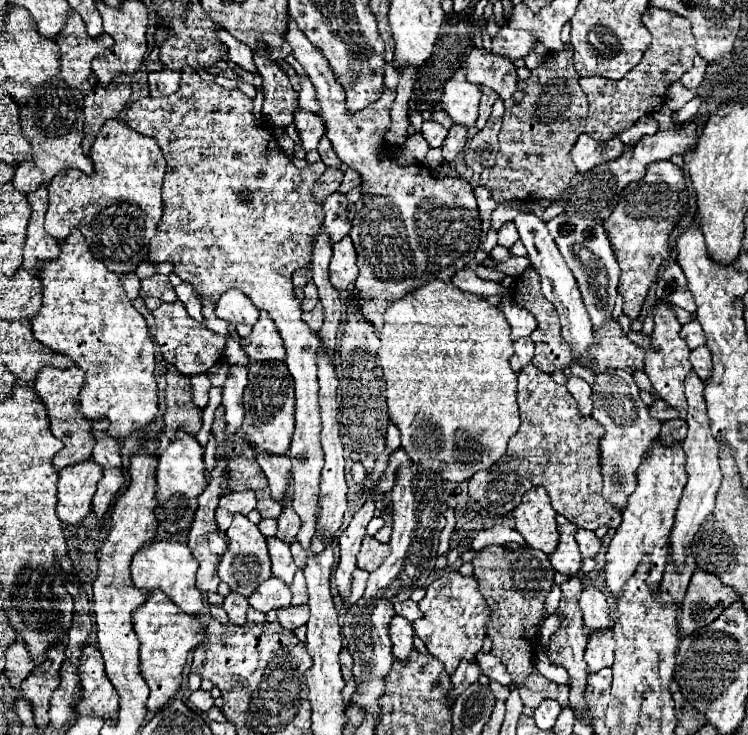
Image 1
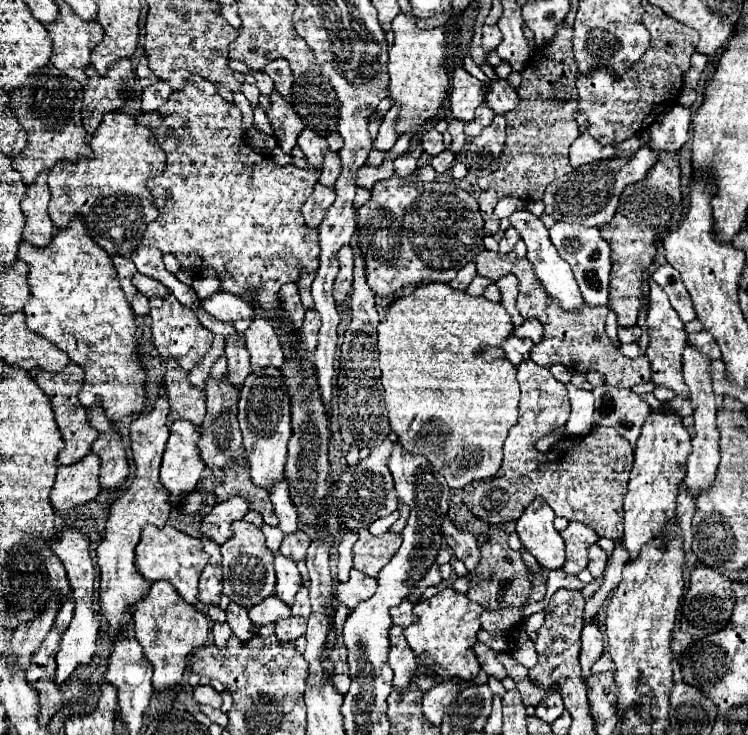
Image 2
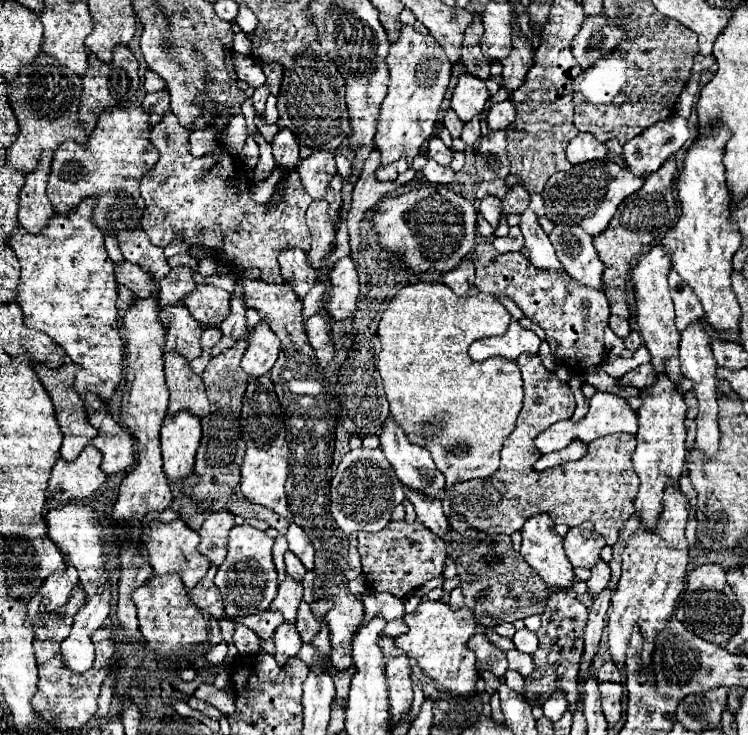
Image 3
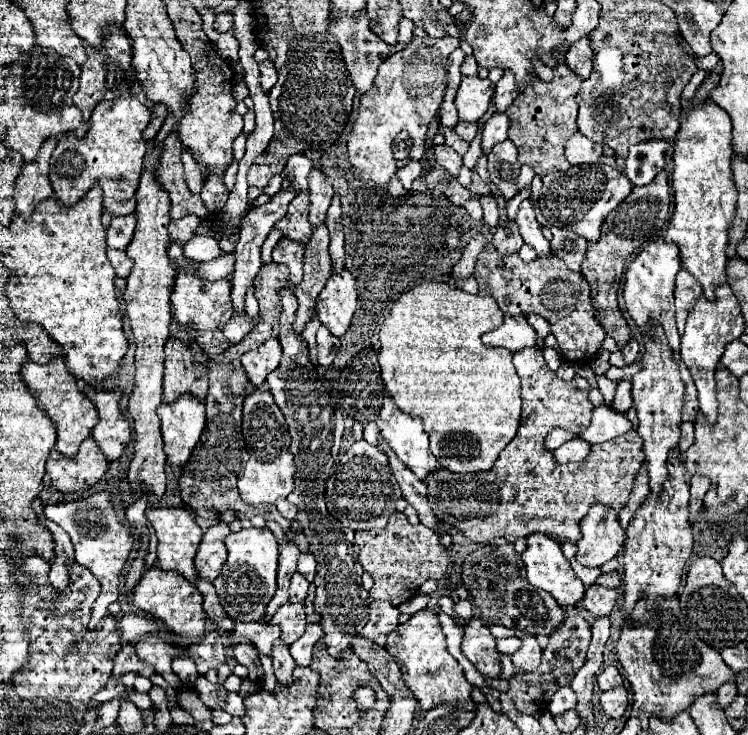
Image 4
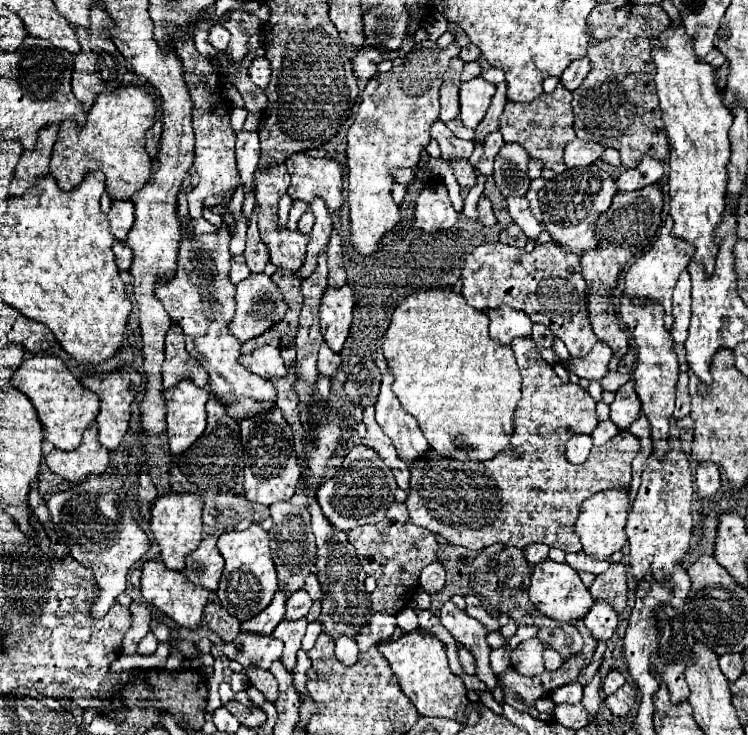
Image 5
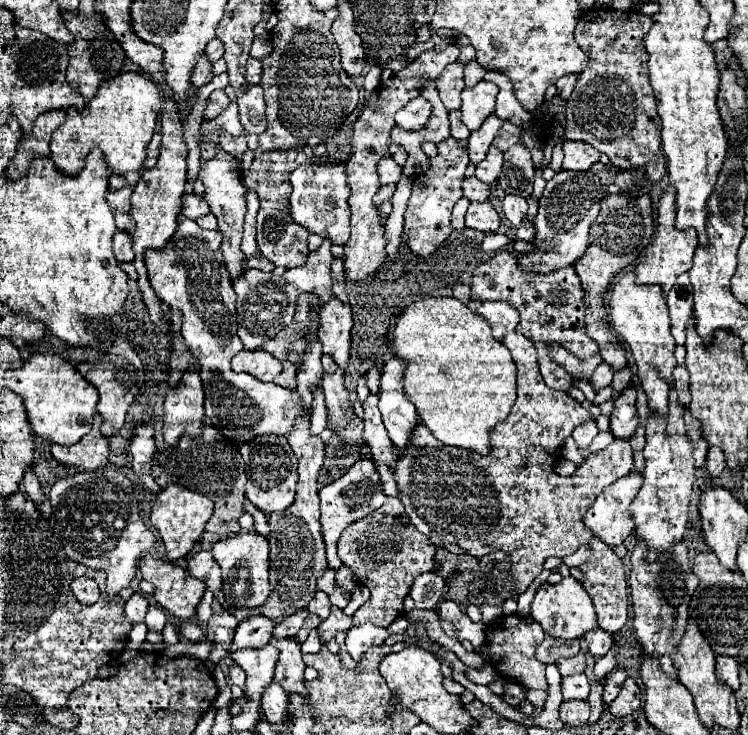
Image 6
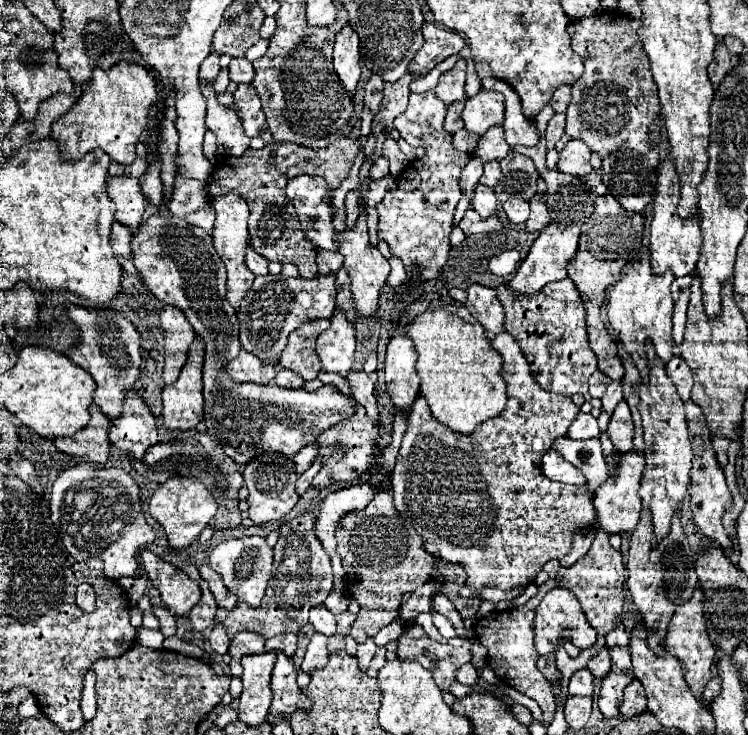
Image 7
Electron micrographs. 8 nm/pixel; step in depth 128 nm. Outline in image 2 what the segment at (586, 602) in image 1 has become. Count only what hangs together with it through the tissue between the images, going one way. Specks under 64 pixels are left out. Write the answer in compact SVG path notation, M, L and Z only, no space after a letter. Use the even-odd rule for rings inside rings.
M586 622L582 630L582 648L580 648L580 668L582 668L582 680L584 684L590 678L590 668L592 664L600 658L604 652L604 642L602 642L602 632L598 622Z

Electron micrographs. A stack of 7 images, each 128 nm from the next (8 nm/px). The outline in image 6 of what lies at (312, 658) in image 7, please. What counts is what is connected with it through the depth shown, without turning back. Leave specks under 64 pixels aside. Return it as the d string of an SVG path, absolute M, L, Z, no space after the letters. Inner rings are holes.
M312 630L310 632L310 636L308 636L308 640L302 644L302 652L304 654L316 654L316 652L320 652L320 636L318 636L318 630Z

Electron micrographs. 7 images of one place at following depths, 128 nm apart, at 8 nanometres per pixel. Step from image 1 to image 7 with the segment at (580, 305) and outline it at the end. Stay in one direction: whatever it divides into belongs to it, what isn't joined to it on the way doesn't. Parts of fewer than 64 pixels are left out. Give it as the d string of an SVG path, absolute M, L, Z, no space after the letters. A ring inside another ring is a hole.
M510 198L502 204L502 208L504 208L506 216L510 218L510 222L514 222L514 224L522 224L530 216L530 206L522 198Z

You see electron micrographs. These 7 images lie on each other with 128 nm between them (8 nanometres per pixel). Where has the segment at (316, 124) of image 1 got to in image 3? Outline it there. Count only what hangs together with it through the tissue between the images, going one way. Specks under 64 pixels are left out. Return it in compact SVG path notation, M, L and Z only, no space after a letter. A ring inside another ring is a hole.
M312 150L312 156L302 160L298 170L302 186L312 196L312 200L322 200L326 196L326 188L330 180L336 176L334 154L328 150Z

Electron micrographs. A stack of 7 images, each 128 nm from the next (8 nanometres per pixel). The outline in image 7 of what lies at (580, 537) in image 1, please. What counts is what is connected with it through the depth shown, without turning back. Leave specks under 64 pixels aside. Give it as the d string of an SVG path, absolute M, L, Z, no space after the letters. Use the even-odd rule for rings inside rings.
M602 648L602 650L598 652L598 656L588 662L588 670L590 670L592 676L598 678L598 680L604 680L604 678L610 674L610 656L608 656L608 648Z

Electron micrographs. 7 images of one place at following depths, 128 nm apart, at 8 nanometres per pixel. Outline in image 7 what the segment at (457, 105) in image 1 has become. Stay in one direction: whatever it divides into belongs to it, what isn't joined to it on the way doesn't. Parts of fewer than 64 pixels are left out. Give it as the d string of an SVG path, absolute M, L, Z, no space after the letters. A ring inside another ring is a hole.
M480 90L466 100L462 120L466 128L478 136L484 136L488 128L502 126L504 122L504 96L500 92Z

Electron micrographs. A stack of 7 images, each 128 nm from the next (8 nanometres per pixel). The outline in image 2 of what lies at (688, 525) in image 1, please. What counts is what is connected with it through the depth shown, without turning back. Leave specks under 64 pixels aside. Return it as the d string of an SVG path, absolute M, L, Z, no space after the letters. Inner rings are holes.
M686 344L684 356L682 356L682 374L684 380L690 388L690 400L694 406L694 438L692 438L692 454L688 456L688 472L684 478L684 484L696 498L704 488L708 488L710 480L716 476L716 468L720 462L720 452L718 452L718 426L716 426L716 394L712 392L712 376L710 376L710 358L702 354L698 348L692 344Z

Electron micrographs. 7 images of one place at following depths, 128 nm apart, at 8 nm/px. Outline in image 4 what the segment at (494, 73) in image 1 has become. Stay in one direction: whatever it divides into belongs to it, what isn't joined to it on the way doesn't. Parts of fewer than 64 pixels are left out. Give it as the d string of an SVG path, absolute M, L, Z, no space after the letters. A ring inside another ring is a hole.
M492 114L492 118L486 122L484 132L482 132L482 152L488 154L498 142L504 142L506 130L510 126L510 120L506 114Z

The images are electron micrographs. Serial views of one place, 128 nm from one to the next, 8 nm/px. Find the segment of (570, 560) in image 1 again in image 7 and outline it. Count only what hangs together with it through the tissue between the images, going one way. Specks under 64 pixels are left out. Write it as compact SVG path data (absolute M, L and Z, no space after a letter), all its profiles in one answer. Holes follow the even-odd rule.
M630 450L622 454L622 460L616 468L616 472L608 478L604 486L600 486L594 494L594 508L598 512L598 522L602 524L604 532L608 534L622 534L622 532L632 532L638 524L638 516L642 510L642 502L638 496L640 488L640 476L644 472L644 458L642 452Z

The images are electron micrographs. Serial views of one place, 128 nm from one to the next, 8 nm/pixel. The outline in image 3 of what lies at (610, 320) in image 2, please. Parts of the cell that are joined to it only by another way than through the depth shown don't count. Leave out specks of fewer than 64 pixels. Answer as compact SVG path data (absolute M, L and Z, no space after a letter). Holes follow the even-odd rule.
M609 326L604 329L605 348L608 354L619 356L625 349L624 341L622 338L616 336Z

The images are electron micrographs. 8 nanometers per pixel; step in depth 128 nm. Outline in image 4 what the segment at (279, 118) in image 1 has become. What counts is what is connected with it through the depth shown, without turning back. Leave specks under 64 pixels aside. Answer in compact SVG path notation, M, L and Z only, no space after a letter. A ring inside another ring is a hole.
M292 188L288 190L280 190L274 198L270 198L268 204L260 206L260 208L252 208L250 212L246 212L246 216L242 218L242 226L240 226L240 240L236 244L236 264L234 264L234 280L232 280L232 306L234 306L234 312L242 312L244 310L244 296L246 296L246 290L248 286L252 284L254 276L260 272L260 266L262 266L262 260L260 260L260 250L262 250L262 244L268 236L268 232L274 228L274 224L286 214L286 208L290 204L290 200L294 198L296 194L292 192Z

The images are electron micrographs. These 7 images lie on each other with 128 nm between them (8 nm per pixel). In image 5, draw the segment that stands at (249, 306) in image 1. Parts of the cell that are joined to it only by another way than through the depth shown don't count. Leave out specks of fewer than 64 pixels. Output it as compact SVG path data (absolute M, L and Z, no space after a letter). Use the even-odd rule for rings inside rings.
M218 230L214 234L188 236L180 244L178 252L178 268L170 280L156 282L156 298L164 304L170 318L180 324L186 338L186 352L196 358L204 370L208 372L210 392L216 396L226 408L228 416L236 422L244 418L252 418L258 414L268 414L276 406L276 388L272 382L244 370L238 364L240 342L230 334L230 322L236 310L236 286L230 278L230 234L226 230Z

